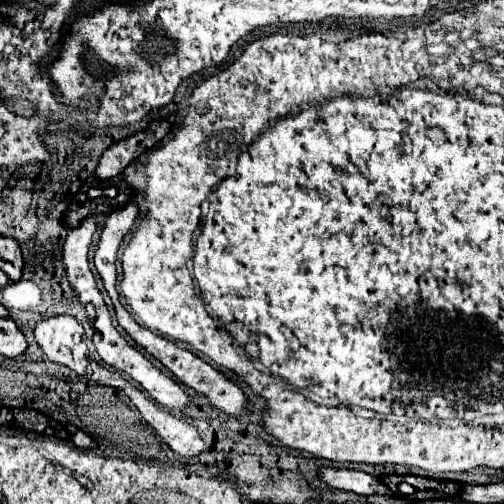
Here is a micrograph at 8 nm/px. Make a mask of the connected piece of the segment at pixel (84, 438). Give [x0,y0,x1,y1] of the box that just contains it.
[72,430,96,450]

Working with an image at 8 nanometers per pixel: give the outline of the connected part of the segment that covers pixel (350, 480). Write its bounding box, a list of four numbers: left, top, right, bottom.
[320,468,390,494]

